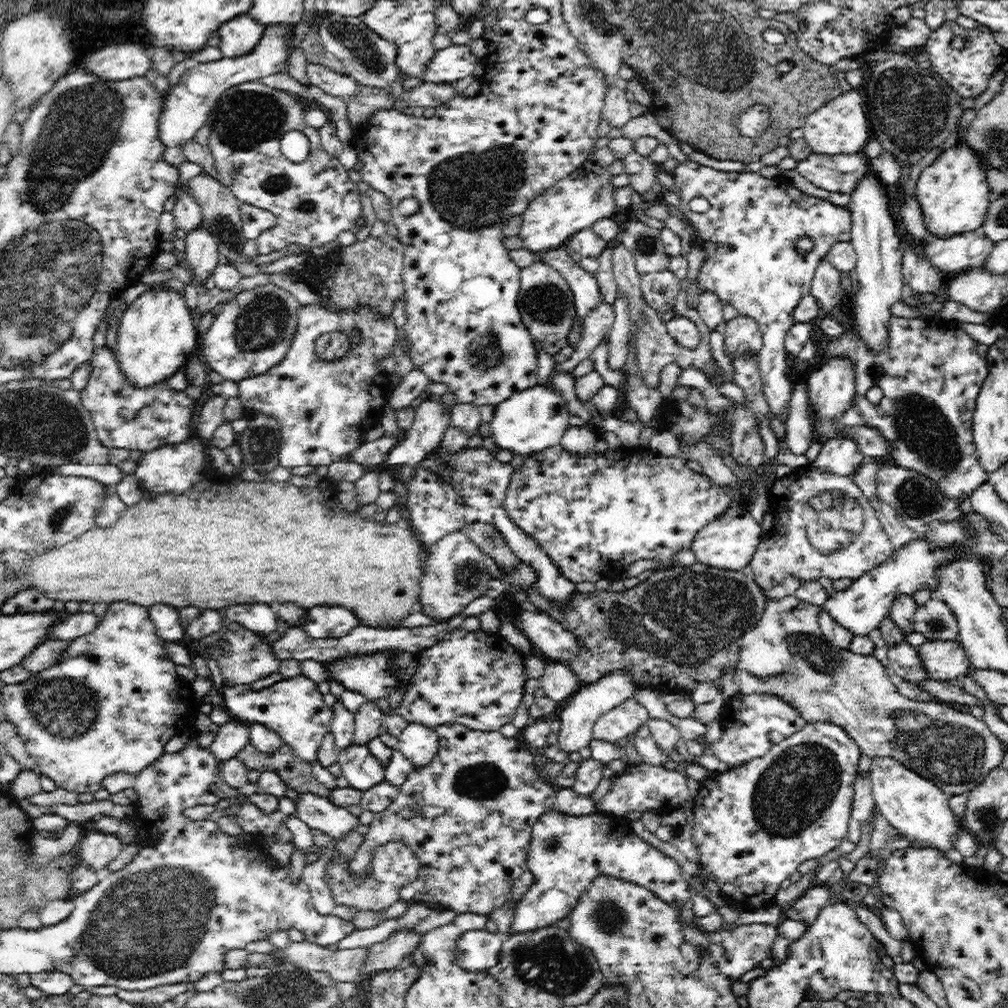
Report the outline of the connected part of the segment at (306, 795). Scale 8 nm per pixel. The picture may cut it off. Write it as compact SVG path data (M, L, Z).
M309 792L299 793L294 803L298 818L310 829L325 832L330 837L330 847L340 838L348 836L360 824L359 817L354 816L345 807Z

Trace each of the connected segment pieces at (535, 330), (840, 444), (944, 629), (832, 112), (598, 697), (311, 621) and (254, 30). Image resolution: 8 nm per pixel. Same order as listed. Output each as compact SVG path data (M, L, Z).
M540 259L519 273L521 290L516 300L519 305L522 322L534 338L540 341L540 346L553 358L560 350L568 346L568 334L576 321L576 304L571 287L559 270L543 263Z
M849 436L826 438L820 442L821 450L812 465L821 472L835 474L836 477L854 478L856 470L866 461L856 442Z
M937 595L924 604L917 605L912 631L922 634L926 640L954 640L960 633L956 616L950 607Z
M840 94L824 102L824 106L814 110L805 119L804 139L809 149L816 155L856 155L863 152L864 146L872 138L870 122L864 112L864 100L860 94Z
M618 670L605 678L600 678L599 682L590 682L586 687L578 688L576 693L563 702L558 710L560 730L557 748L568 755L586 748L593 737L592 730L596 719L607 710L612 710L612 707L624 702L624 699L632 697L635 689L636 686L631 681L627 670Z
M320 605L308 609L308 621L303 628L314 639L337 639L348 635L362 623L346 607Z
M248 14L225 23L217 32L220 36L220 51L226 58L252 54L265 34L260 22L252 21Z

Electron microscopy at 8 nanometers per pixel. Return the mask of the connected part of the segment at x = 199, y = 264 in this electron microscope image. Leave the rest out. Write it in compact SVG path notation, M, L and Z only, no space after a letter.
M198 226L188 232L185 241L188 269L192 272L193 283L203 284L211 278L214 268L218 266L218 245L214 237L203 227Z

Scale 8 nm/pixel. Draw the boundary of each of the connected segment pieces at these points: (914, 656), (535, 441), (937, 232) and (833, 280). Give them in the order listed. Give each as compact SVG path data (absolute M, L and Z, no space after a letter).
M907 642L887 645L888 670L906 681L918 684L930 679L921 664L916 647Z
M536 385L500 402L494 408L489 422L491 438L499 448L509 450L513 455L531 457L552 446L560 445L564 432L570 426L570 411L566 400L551 386Z
M962 142L944 149L944 152L919 174L915 188L915 194L923 212L925 228L927 228L929 234L932 234L932 238L947 238L954 236L954 234L958 235L972 232L972 230L980 230L982 224L986 222L988 206L990 206L992 200L983 160L981 160L978 153L974 153L972 149L966 147Z
M825 257L823 262L820 262L820 266L816 268L810 294L816 298L823 316L828 315L828 312L832 312L832 308L836 308L840 302L847 300L844 290L840 286L841 282L840 272Z

